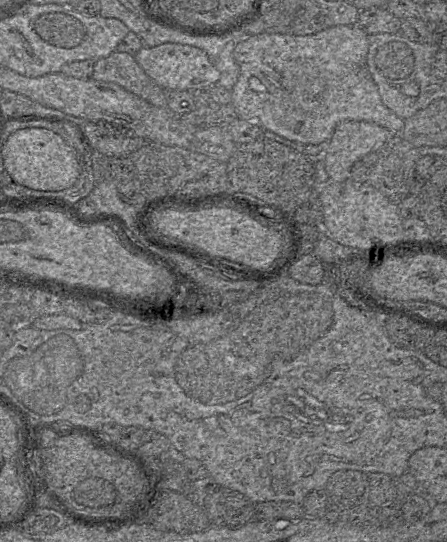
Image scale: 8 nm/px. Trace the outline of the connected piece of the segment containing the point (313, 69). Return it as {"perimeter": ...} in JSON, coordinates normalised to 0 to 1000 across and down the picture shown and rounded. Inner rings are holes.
{"perimeter":[[[801,44],[754,46],[736,50],[694,65],[649,65],[622,61],[584,61],[566,66],[535,68],[523,92],[523,109],[537,124],[537,137],[528,155],[517,166],[517,194],[532,210],[532,218],[557,227],[582,231],[591,242],[606,242],[638,256],[678,266],[729,268],[740,256],[752,232],[767,223],[826,223],[872,240],[879,247],[897,247],[904,234],[904,220],[884,210],[857,190],[846,161],[832,144],[821,118],[826,90],[826,65]]]}

